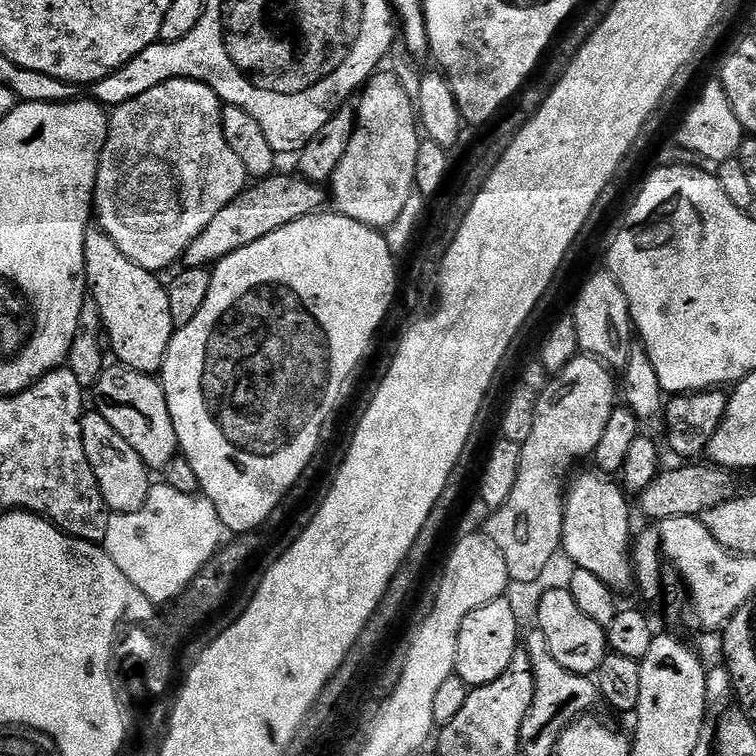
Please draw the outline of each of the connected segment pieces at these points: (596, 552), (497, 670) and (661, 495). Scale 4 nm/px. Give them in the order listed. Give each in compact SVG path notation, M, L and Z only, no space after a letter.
M586 472L569 483L565 495L561 549L575 567L597 574L612 592L622 596L631 588L633 591L636 584L629 497L619 483L614 484L608 481L611 479L593 473Z
M501 598L495 600L494 602L486 602L486 606L478 606L478 610L473 610L469 616L466 617L462 622L462 630L458 630L458 650L454 653L454 666L456 667L455 675L458 678L462 678L462 682L466 682L468 684L469 689L477 688L478 686L486 686L490 682L494 682L494 678L502 678L502 674L506 674L506 670L510 666L510 662L514 658L514 654L518 650L518 643L522 640L522 632L520 636L520 620L516 617L516 608L514 605L508 601L508 598Z
M688 462L680 466L684 468L672 468L669 472L668 469L661 470L654 478L654 482L650 482L650 486L646 486L646 490L638 493L641 514L649 516L652 522L659 522L671 516L703 517L706 510L722 506L722 502L727 500L733 500L738 494L735 480L737 477L727 468L700 463Z

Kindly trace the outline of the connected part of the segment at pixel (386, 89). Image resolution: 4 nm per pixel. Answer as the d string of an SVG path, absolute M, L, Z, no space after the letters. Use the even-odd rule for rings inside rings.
M380 70L373 75L372 79L364 85L362 91L359 93L358 101L360 105L355 105L354 111L356 114L356 129L352 132L350 138L350 146L346 146L346 154L342 154L342 162L338 162L338 166L334 170L332 179L330 181L330 200L336 203L335 211L341 216L346 218L354 218L354 222L362 222L366 226L377 230L387 230L391 225L398 221L398 216L405 209L406 202L409 201L412 192L416 186L416 179L414 178L414 166L418 162L418 146L422 139L422 129L418 123L418 117L416 114L416 105L410 92L404 89L404 84L396 76L391 76L390 73Z

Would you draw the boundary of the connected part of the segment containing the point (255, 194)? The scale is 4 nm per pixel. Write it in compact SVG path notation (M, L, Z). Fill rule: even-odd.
M273 174L257 179L251 186L245 187L233 203L220 211L219 219L228 220L224 224L225 230L240 235L239 247L250 246L258 242L258 238L266 238L266 234L274 234L274 230L290 226L290 222L298 222L298 218L319 213L323 209L320 207L323 206L324 200L326 204L326 192L325 189L324 192L320 189L323 187L319 183L305 180L299 174L280 175Z

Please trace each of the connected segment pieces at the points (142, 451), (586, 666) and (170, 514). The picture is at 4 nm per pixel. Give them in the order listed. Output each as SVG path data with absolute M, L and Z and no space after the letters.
M105 367L104 373L96 383L94 389L95 411L100 412L102 418L106 418L106 422L110 422L110 426L114 426L114 430L118 430L118 434L122 434L122 438L126 438L126 443L138 453L138 458L142 458L142 462L149 470L156 470L156 468L167 470L173 460L177 459L180 443L178 434L174 434L174 422L170 418L170 406L166 402L163 383L155 375L139 372L133 368L115 367Z
M567 587L552 588L541 598L540 605L536 608L535 623L542 634L546 634L550 654L554 654L560 665L566 666L566 670L574 674L592 676L610 654L606 629L598 626L598 622L593 622L587 614L582 614L582 609L574 603Z
M156 482L141 508L109 515L102 547L145 600L154 606L168 606L220 551L220 532L218 510L204 495L182 494L166 482Z

